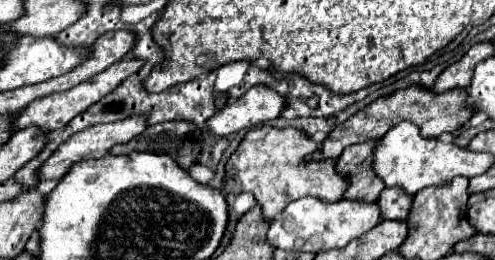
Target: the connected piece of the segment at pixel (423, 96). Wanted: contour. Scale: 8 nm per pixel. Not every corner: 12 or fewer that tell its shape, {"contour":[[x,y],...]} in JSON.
{"contour":[[421,86],[381,96],[339,124],[307,160],[383,136],[407,120],[425,138],[455,132],[473,112],[465,90]]}

